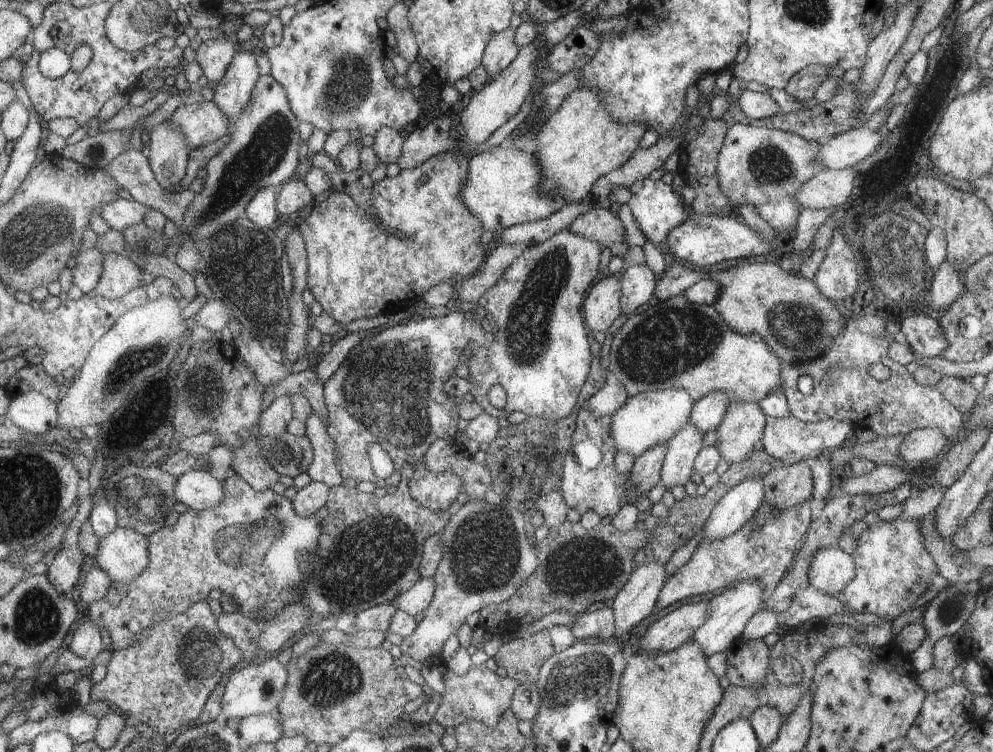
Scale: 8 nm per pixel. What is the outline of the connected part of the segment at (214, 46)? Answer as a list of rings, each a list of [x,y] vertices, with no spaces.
[[[218,37],[202,41],[195,51],[195,60],[202,67],[204,76],[208,81],[218,82],[233,62],[236,48],[230,39]]]

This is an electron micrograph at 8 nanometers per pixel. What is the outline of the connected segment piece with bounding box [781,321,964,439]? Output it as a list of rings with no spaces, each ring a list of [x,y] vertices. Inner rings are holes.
[[[850,321],[822,356],[803,363],[785,364],[782,368],[784,386],[781,389],[788,401],[789,414],[807,423],[834,419],[848,423],[854,430],[869,428],[880,437],[906,436],[924,427],[940,429],[947,439],[958,436],[964,424],[963,413],[947,401],[936,387],[918,384],[912,376],[912,369],[894,362],[888,356],[890,343],[900,338],[901,326],[892,321],[886,323],[886,336],[874,337],[861,333]],[[871,364],[888,366],[890,377],[879,381],[868,375]],[[802,375],[810,376],[814,382],[811,394],[803,394],[798,389],[798,378]]]

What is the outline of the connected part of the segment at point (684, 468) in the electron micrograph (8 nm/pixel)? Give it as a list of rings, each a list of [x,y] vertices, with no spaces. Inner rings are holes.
[[[686,423],[667,444],[667,451],[660,473],[660,482],[665,490],[672,486],[682,484],[690,480],[697,456],[702,448],[703,434],[696,425]]]

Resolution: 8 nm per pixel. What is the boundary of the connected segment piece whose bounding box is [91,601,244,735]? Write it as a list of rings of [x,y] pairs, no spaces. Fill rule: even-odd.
[[[198,601],[181,615],[155,624],[141,635],[133,647],[114,651],[106,666],[104,679],[91,686],[92,701],[106,701],[126,717],[134,716],[138,722],[152,728],[160,734],[172,734],[181,726],[193,725],[202,714],[204,705],[212,690],[220,684],[224,676],[232,673],[232,668],[244,660],[241,650],[234,640],[227,637],[217,624],[217,617],[206,601]]]

